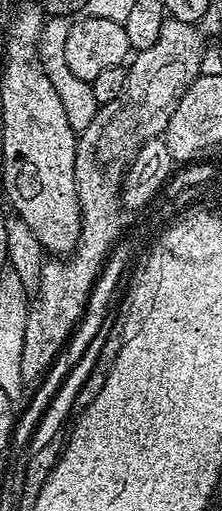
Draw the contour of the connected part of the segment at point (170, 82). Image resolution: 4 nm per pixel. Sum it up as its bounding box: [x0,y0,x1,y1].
[19,17,206,381]

